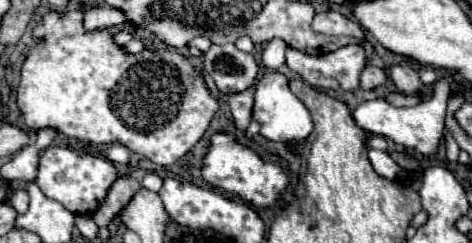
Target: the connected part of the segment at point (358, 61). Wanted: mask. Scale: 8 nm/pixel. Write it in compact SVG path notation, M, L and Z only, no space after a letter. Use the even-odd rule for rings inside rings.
M349 44L321 56L309 56L295 48L287 48L289 70L299 74L313 88L335 90L337 84L341 90L355 90L365 62L365 50L359 44Z

